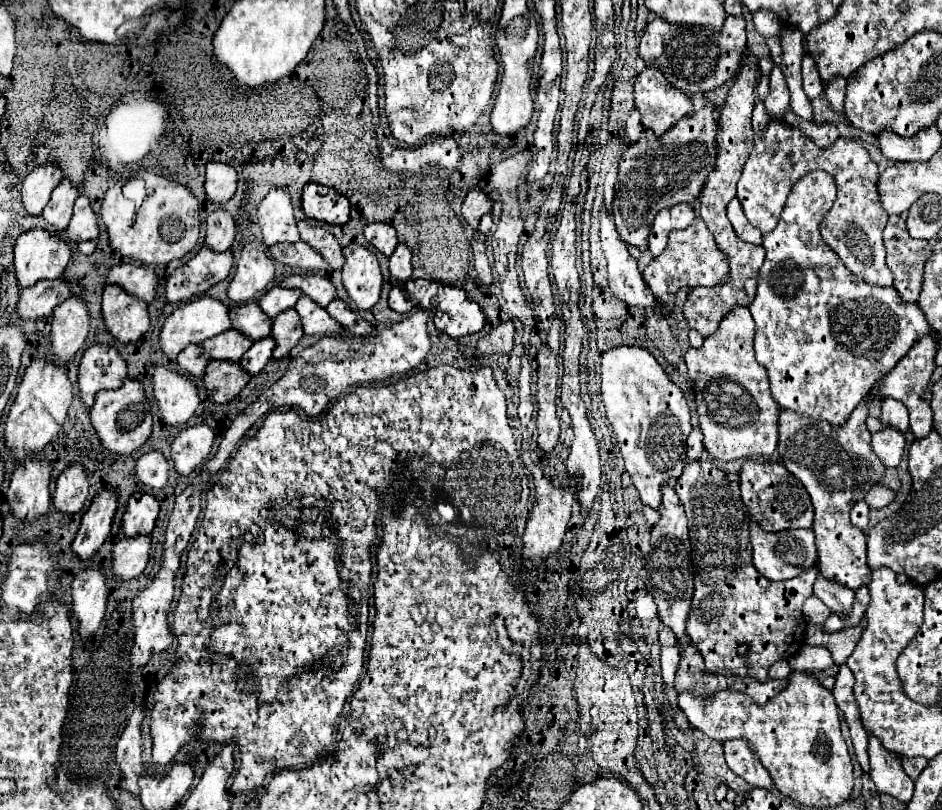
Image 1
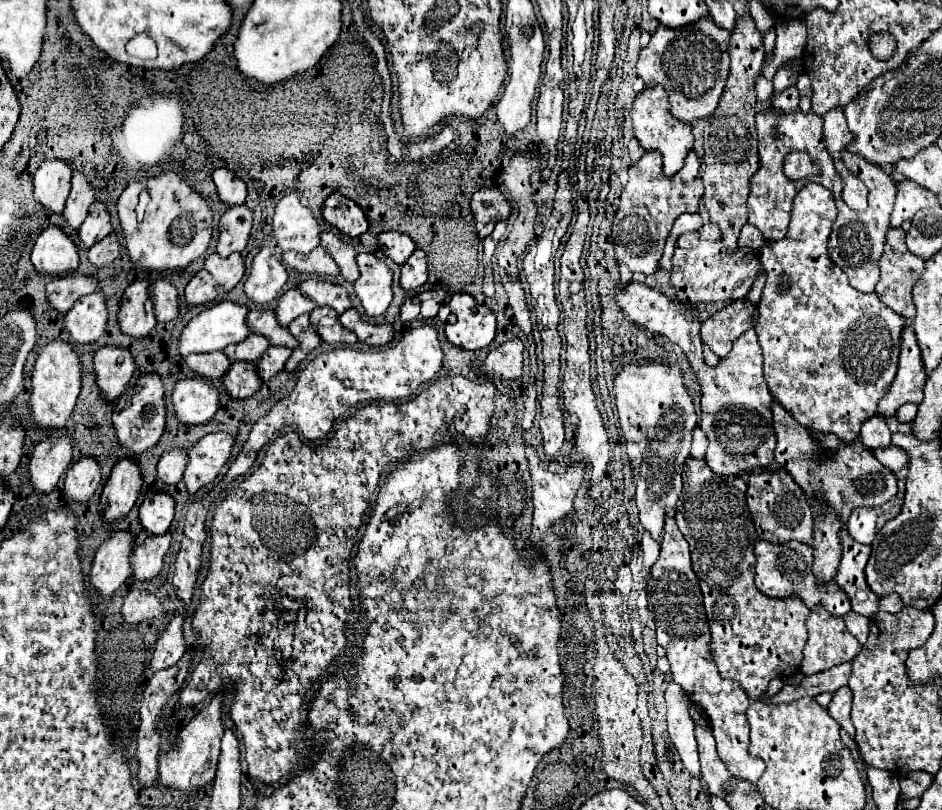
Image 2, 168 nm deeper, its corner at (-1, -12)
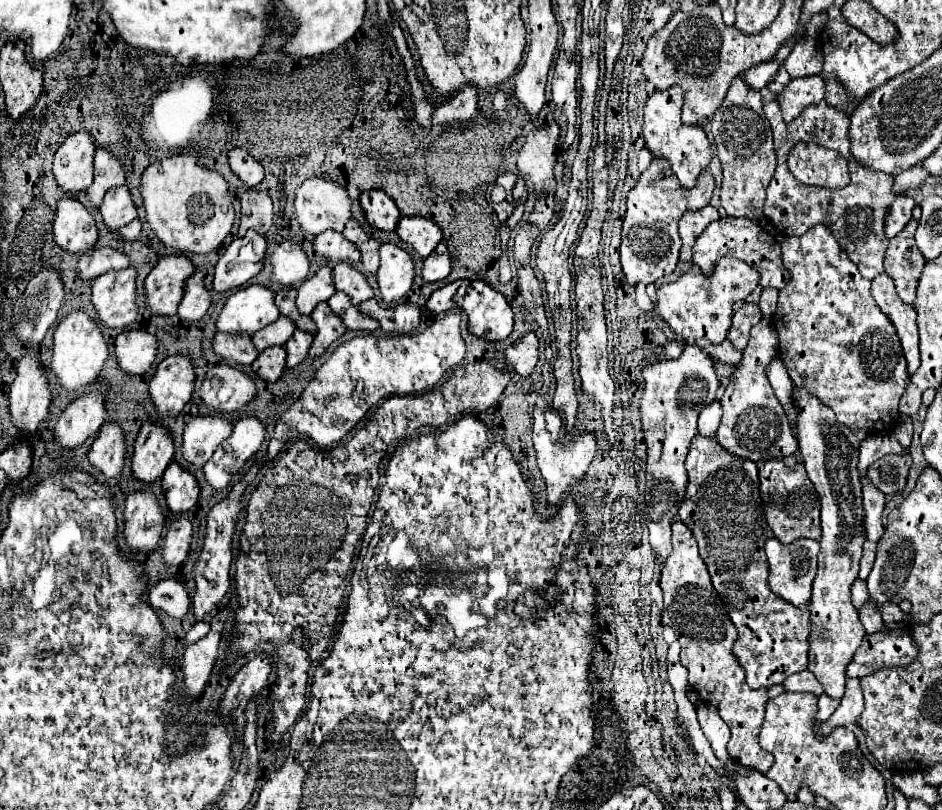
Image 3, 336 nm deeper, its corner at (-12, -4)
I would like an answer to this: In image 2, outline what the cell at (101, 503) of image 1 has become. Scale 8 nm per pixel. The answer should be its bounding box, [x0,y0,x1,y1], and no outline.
[101,458,143,520]

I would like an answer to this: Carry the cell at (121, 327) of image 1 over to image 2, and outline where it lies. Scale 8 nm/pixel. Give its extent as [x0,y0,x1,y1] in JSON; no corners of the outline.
[117,280,157,338]

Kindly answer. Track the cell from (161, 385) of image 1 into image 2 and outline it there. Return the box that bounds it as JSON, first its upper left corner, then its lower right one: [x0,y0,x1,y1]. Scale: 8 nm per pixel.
[173,378,219,424]

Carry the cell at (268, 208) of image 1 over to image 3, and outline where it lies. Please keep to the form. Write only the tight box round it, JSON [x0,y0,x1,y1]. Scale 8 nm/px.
[294,178,350,234]

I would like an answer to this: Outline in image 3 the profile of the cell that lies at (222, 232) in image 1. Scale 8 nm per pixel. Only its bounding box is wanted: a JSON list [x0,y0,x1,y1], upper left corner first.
[238,190,272,238]

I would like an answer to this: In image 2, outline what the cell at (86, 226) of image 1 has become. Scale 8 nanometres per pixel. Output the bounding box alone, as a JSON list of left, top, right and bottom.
[79,202,113,248]

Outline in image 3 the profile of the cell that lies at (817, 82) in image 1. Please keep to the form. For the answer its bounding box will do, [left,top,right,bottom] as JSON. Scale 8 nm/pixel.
[778,76,826,122]

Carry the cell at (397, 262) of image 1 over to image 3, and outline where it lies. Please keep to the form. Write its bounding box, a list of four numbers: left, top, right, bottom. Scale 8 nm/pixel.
[422,242,450,282]

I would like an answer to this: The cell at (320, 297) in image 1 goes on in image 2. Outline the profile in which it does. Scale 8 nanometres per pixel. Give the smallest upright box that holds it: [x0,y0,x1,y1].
[299,280,351,314]

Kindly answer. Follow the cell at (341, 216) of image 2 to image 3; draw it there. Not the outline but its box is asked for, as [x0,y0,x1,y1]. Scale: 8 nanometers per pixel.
[360,190,400,230]

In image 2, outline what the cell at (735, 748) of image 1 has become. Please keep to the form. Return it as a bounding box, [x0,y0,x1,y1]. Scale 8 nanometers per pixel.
[647,518,765,782]

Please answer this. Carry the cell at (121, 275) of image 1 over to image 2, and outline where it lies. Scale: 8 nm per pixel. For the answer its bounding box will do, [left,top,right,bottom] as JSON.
[151,280,179,322]

